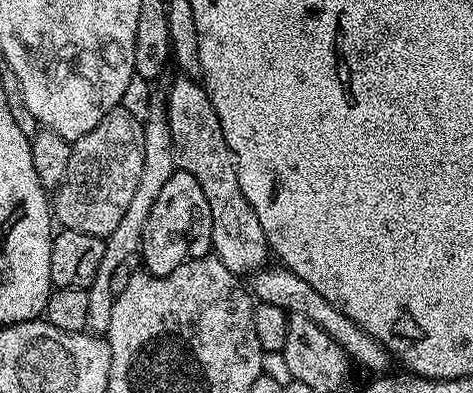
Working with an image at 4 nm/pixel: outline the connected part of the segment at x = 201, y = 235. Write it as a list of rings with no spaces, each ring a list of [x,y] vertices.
[[[178,168],[169,176],[168,182],[161,188],[157,201],[149,211],[149,220],[145,224],[141,259],[146,273],[156,278],[169,276],[173,268],[185,264],[194,258],[205,258],[212,253],[213,216],[209,200],[205,200],[204,189],[196,177]]]

